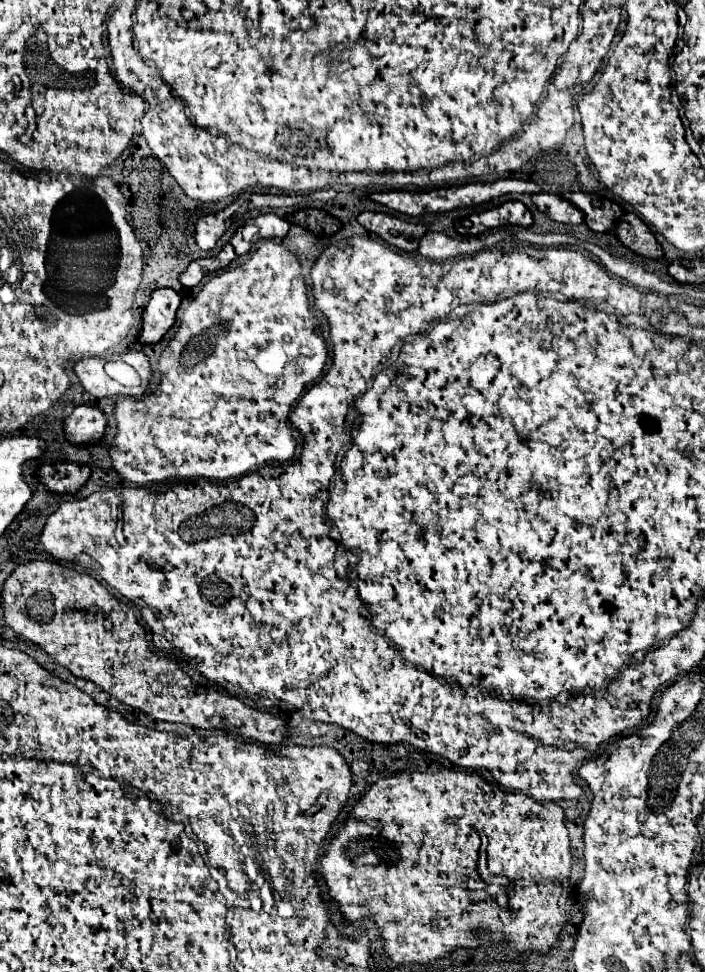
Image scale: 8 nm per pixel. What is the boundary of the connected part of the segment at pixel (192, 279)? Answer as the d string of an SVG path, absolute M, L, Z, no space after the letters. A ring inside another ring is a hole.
M194 261L194 263L190 263L188 265L188 269L180 275L180 283L184 285L184 287L194 287L194 285L198 285L202 279L206 277L206 271L204 271L204 267L200 265L200 261Z

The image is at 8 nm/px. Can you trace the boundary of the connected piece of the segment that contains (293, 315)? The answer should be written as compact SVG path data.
M262 241L258 243L250 257L238 265L236 269L222 269L222 273L216 273L208 277L204 287L194 299L183 298L183 301L176 314L177 330L174 339L171 338L167 346L163 349L158 361L160 367L160 381L156 389L150 395L144 395L140 399L134 397L124 397L122 401L116 401L116 421L118 421L118 435L112 441L112 451L110 457L114 461L114 469L132 483L138 485L148 485L148 483L158 483L164 479L188 479L205 477L205 479L232 479L252 471L256 465L264 461L288 461L294 455L296 441L290 435L288 419L294 404L303 394L306 383L316 381L322 375L328 349L316 331L316 319L308 309L308 297L306 297L306 283L302 277L300 263L296 261L296 255L284 249L282 245L276 245L272 241Z

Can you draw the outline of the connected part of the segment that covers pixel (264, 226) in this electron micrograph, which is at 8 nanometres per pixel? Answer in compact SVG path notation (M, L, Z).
M266 213L266 215L260 215L254 219L254 223L258 225L258 233L256 237L258 239L274 239L274 237L286 237L288 231L290 231L290 223L278 215L272 215L272 213Z

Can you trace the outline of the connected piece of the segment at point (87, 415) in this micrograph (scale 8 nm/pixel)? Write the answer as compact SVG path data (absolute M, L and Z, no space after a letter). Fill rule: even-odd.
M80 405L72 411L72 415L64 421L64 431L70 443L78 447L90 447L100 443L108 425L108 417L100 407Z

